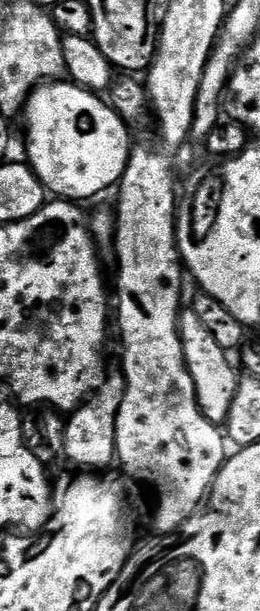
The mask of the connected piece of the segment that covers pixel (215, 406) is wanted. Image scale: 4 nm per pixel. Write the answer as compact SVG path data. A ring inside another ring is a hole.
M192 308L181 311L181 317L177 319L177 331L179 340L183 344L183 356L187 368L191 372L191 380L195 384L195 396L203 416L211 420L219 428L224 427L227 416L231 412L231 400L235 400L235 392L239 381L239 373L233 367L230 351L224 350L215 340L212 332L199 321Z

